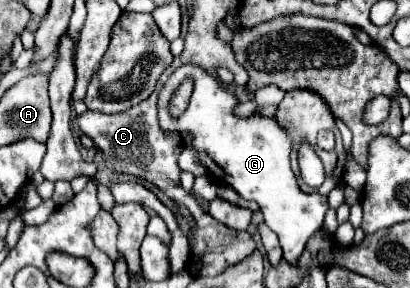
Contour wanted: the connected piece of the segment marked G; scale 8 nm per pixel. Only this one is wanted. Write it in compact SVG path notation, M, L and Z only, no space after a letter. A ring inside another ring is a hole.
M182 65L168 79L158 97L158 117L160 125L166 131L192 131L192 147L198 151L200 161L206 165L208 175L214 183L230 185L238 191L240 197L256 201L266 225L278 235L284 259L296 263L300 253L306 247L310 235L322 227L324 213L328 209L328 199L312 193L306 195L300 191L296 177L290 169L290 139L276 125L274 119L264 119L250 115L238 119L232 115L232 109L238 105L236 97L224 89L224 85L204 69L196 65ZM192 77L194 91L186 111L180 117L170 115L170 99L174 89L182 85L184 79Z

